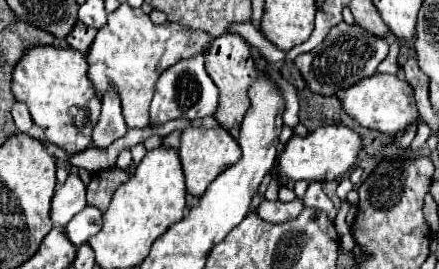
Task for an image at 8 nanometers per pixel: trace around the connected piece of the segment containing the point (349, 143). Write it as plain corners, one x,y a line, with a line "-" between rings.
319,127
307,137
291,137
283,155
279,157
279,167
273,171
281,185
287,185
287,179
299,181
331,181
343,175
349,175
351,167
359,161
359,153
363,151
363,139
349,127

